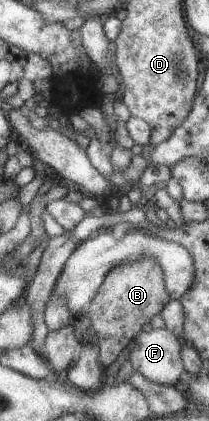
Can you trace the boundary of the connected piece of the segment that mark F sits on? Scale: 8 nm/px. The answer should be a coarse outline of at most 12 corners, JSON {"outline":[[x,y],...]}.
{"outline":[[165,327],[138,332],[128,361],[148,381],[174,386],[180,339]]}

